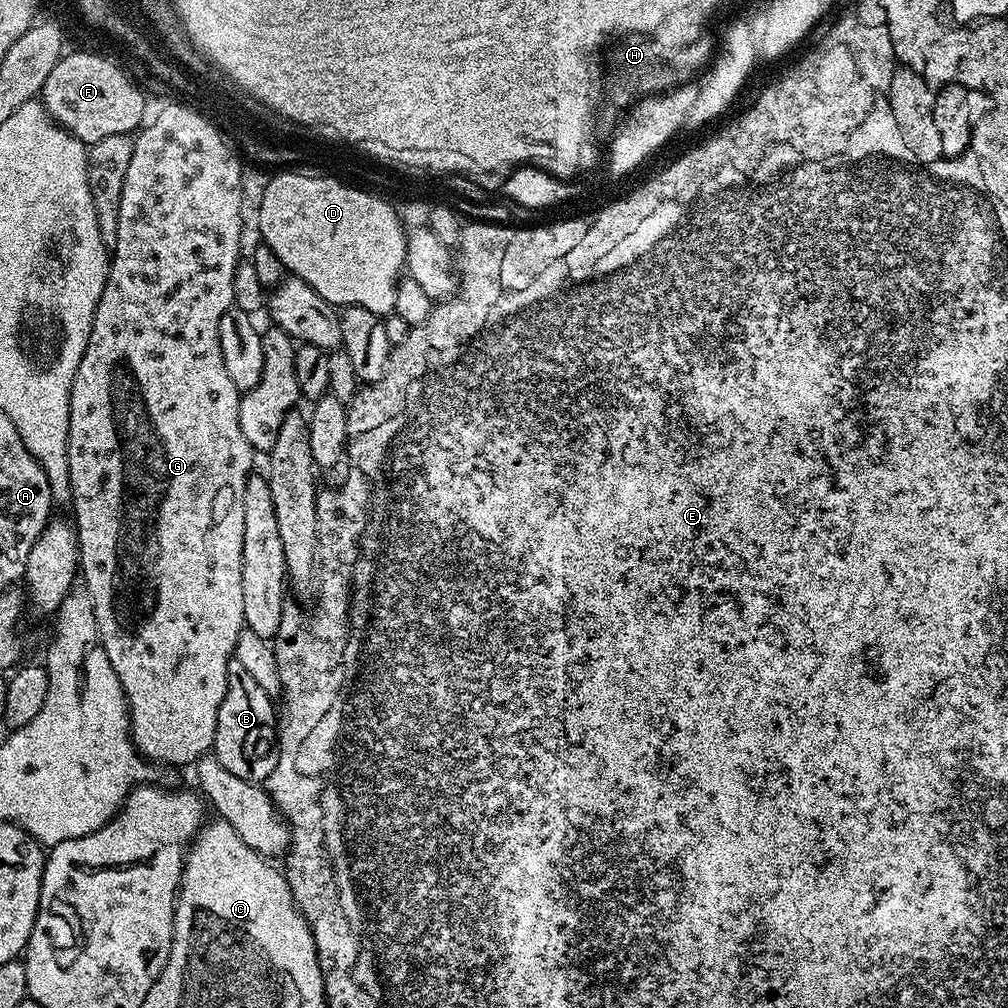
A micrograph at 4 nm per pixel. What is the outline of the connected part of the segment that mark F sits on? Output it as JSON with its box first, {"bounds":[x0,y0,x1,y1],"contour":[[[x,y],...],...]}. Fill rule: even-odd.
{"bounds":[42,51,146,146],"contour":[[[69,51],[62,55],[42,91],[42,103],[49,116],[85,146],[102,142],[110,134],[135,133],[146,120],[144,97],[145,93],[123,67],[96,52]]]}

